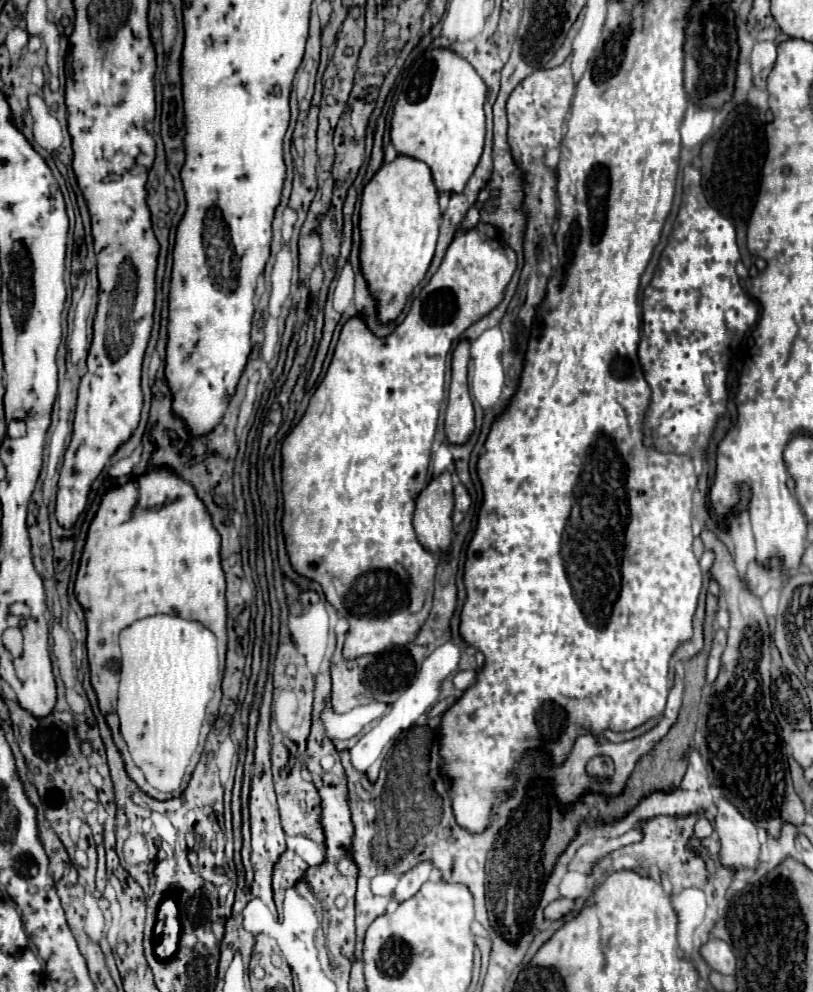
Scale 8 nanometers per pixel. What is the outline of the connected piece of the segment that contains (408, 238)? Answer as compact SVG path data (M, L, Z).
M396 157L390 165L382 165L380 171L364 187L360 205L360 269L372 297L376 299L376 313L380 323L388 325L390 321L394 321L402 313L416 285L424 279L434 255L438 227L440 227L438 191L432 183L432 175L426 163L410 157Z

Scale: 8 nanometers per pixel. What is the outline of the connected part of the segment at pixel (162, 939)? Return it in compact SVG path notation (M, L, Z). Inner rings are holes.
M166 899L156 917L154 925L154 947L158 959L170 959L178 949L180 937L180 923L178 923L178 909L174 899Z

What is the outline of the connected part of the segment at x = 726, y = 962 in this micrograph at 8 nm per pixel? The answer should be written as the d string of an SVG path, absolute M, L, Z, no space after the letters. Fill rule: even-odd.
M710 939L700 947L702 959L708 963L712 971L718 971L722 975L734 975L736 969L736 957L726 941L722 939Z

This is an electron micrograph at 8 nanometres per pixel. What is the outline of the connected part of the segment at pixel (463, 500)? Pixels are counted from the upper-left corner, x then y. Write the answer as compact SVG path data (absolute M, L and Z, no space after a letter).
M462 483L454 485L454 513L452 513L454 525L458 525L464 519L468 507L470 507L470 495L468 495L468 491L464 489Z

